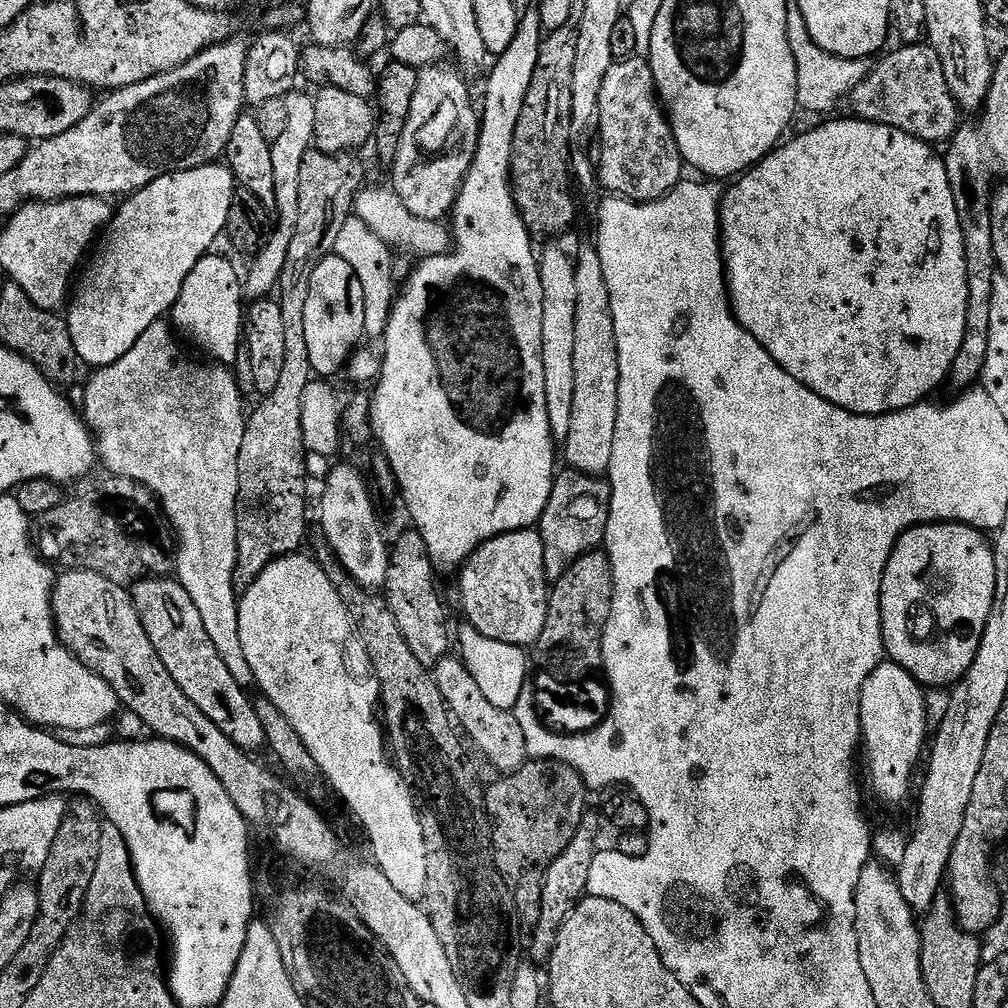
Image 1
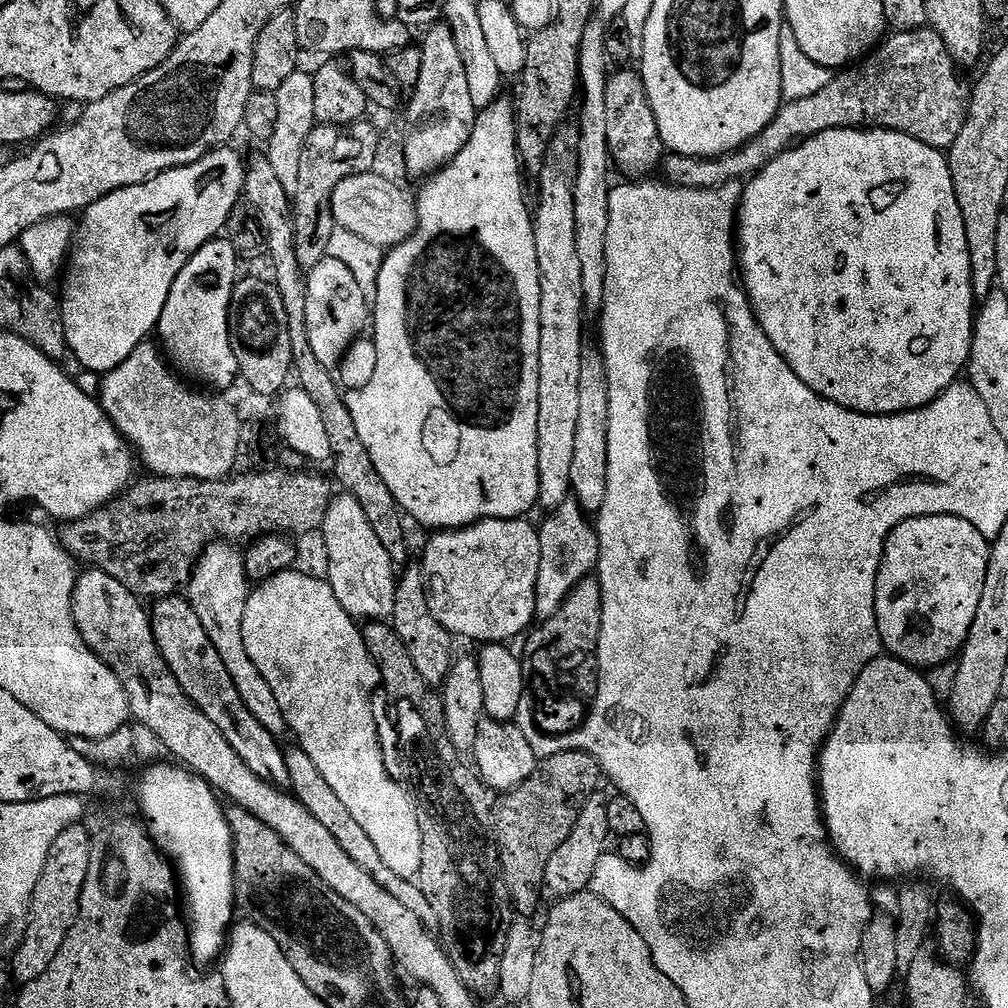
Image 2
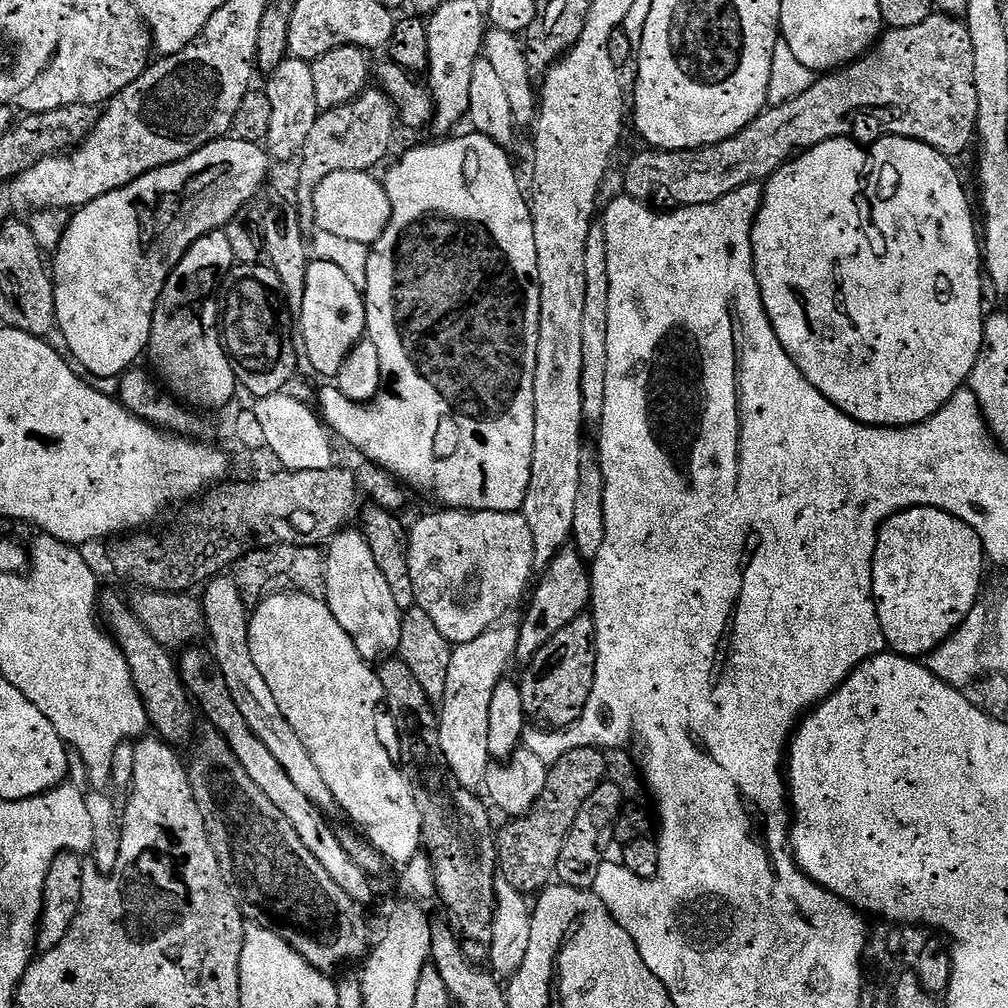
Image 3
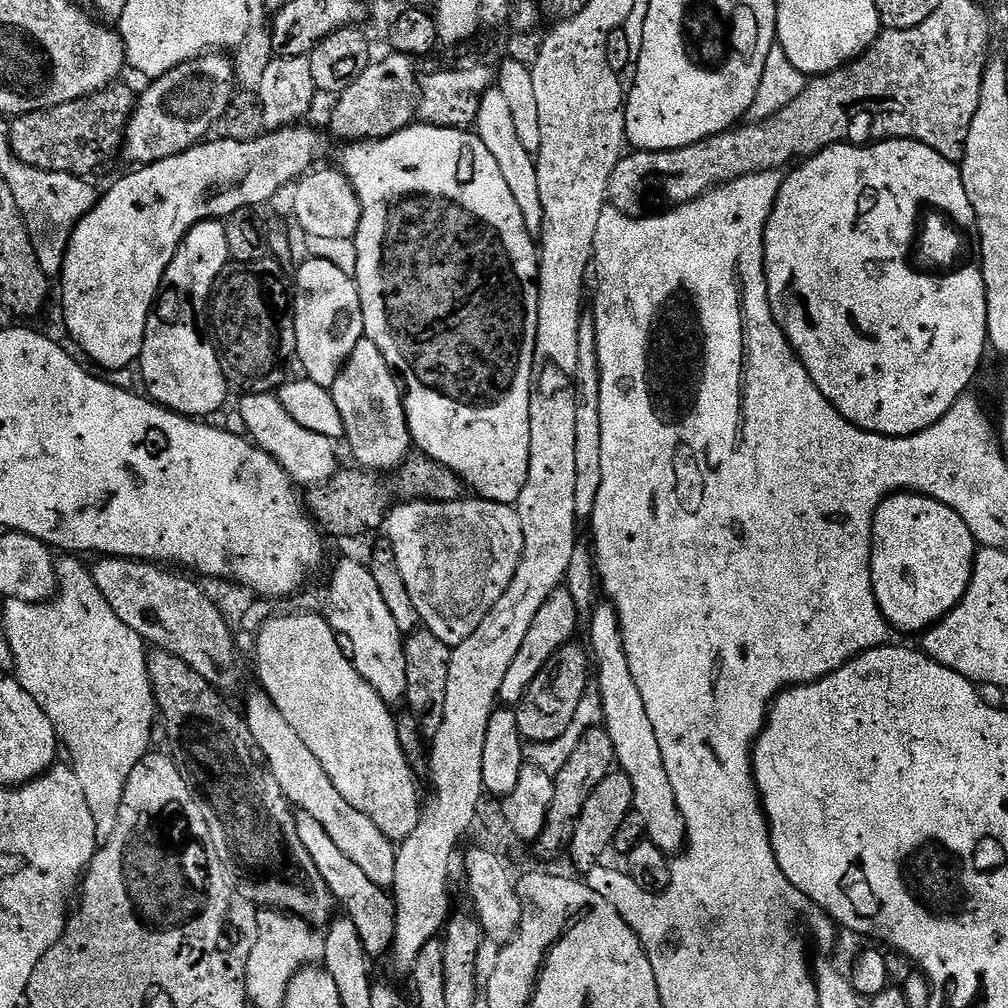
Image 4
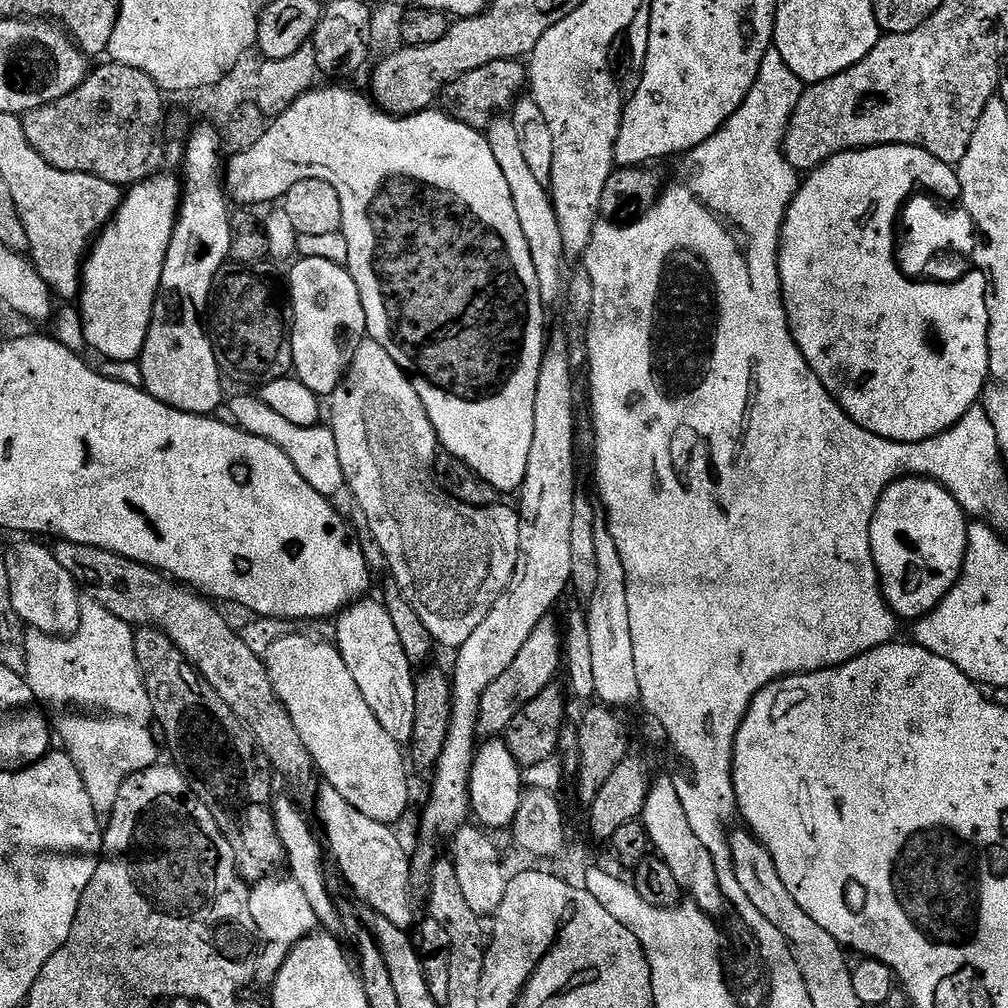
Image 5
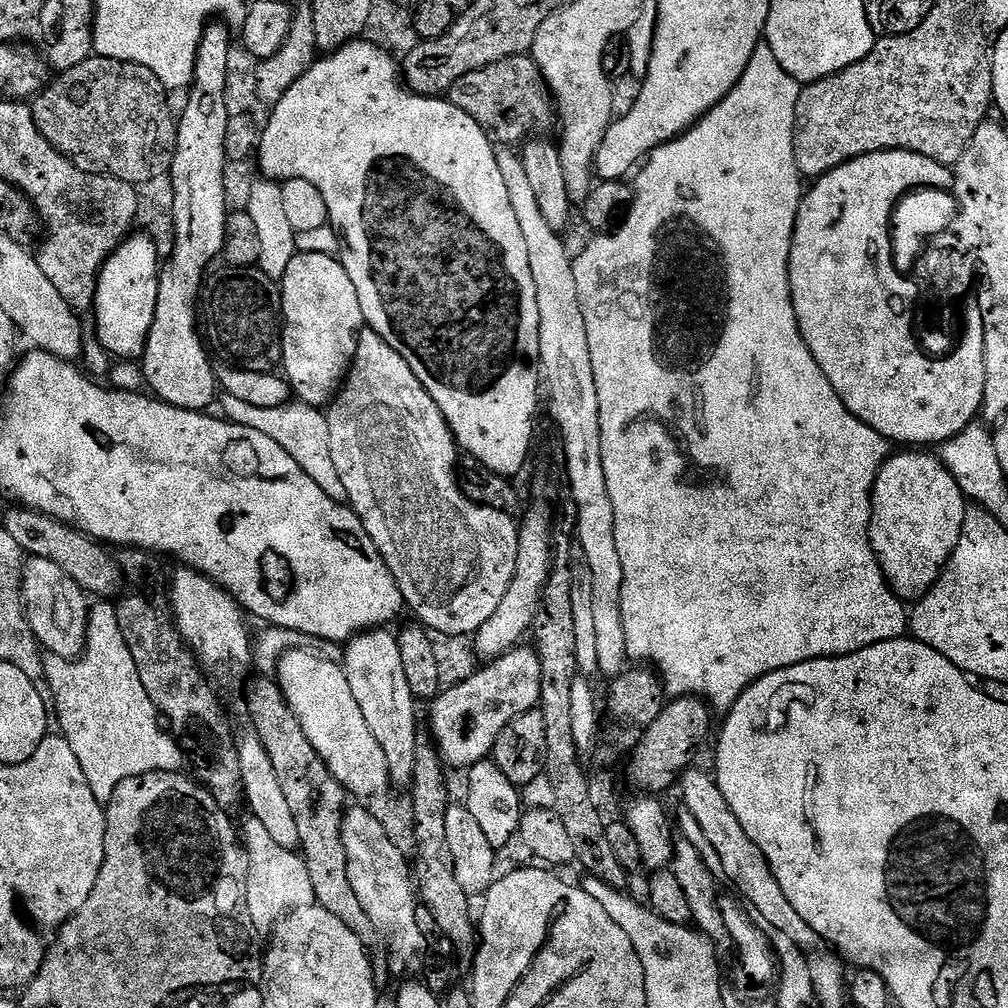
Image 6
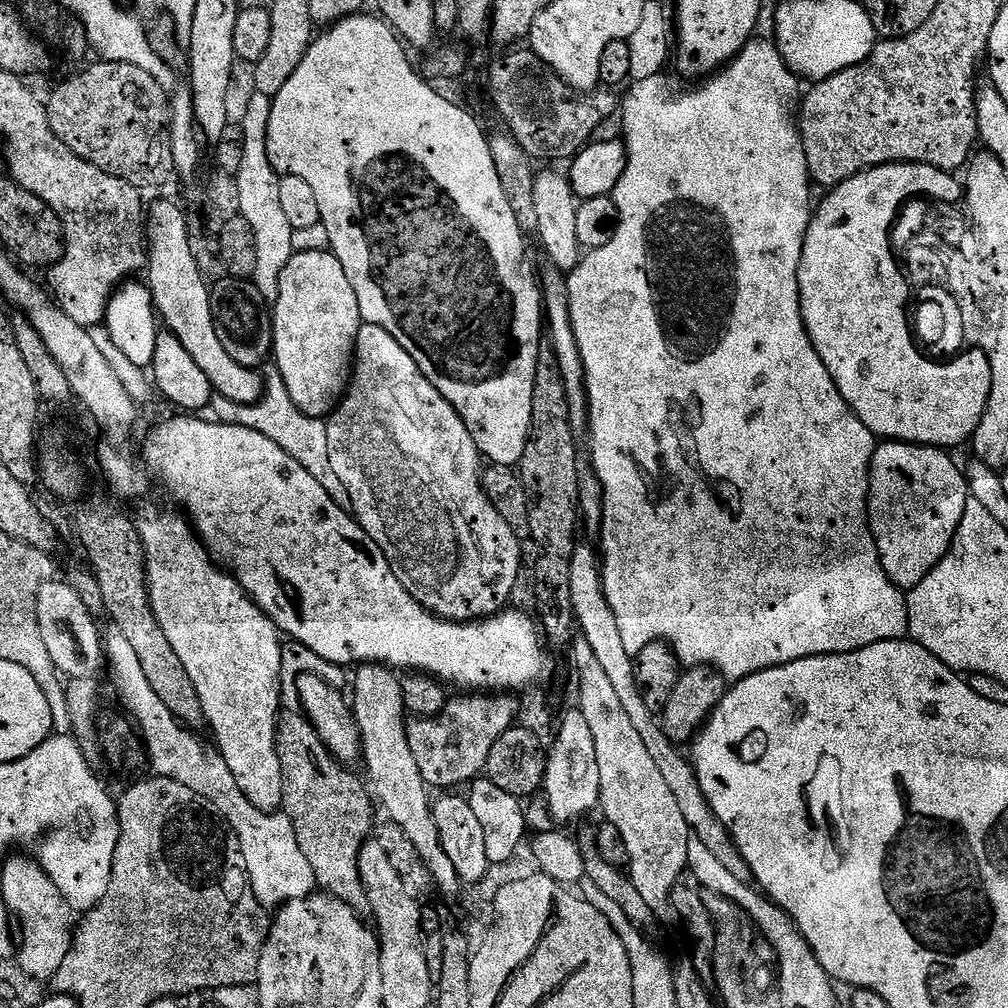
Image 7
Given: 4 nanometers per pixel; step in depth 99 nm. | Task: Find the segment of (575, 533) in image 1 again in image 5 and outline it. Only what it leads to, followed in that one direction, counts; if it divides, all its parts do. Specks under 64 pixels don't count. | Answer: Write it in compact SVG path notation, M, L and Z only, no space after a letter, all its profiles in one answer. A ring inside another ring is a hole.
M549 618L538 622L530 638L526 638L522 650L518 650L518 658L510 662L506 674L502 674L498 682L490 682L490 686L486 686L486 694L482 694L480 703L479 726L479 731L485 737L496 738L507 733L510 722L514 722L516 715L527 704L534 702L534 698L538 698L542 690L553 687L555 680L552 679L555 678L556 671L559 673L562 668L562 628L554 620Z

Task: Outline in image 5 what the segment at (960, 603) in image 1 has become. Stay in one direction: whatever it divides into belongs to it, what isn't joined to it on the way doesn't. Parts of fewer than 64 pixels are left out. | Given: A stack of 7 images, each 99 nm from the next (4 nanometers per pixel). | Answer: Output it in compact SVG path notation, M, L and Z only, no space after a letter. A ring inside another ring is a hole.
M901 476L900 479L894 481L882 494L882 498L878 502L878 506L872 515L870 530L868 531L870 534L870 550L872 551L872 561L876 567L876 572L880 576L880 589L884 591L884 600L901 621L909 620L909 622L915 622L928 612L933 612L942 602L942 598L946 598L946 594L949 590L956 585L960 577L960 571L964 565L964 559L966 558L969 523L969 517L962 510L962 506L958 506L956 499L954 499L941 484L923 476Z

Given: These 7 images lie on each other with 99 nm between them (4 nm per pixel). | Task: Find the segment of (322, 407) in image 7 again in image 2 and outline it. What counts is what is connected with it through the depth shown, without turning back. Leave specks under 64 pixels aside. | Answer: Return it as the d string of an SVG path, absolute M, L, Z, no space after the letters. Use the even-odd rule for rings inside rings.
M329 256L307 273L306 330L310 334L310 347L322 366L339 369L346 350L370 324L370 302L362 294L354 274L342 262Z

